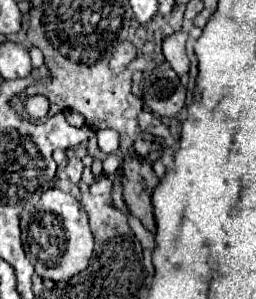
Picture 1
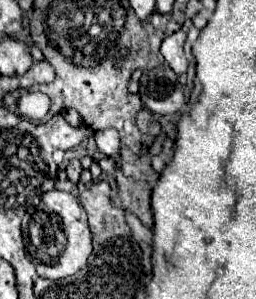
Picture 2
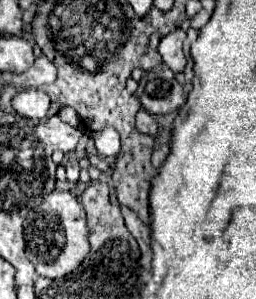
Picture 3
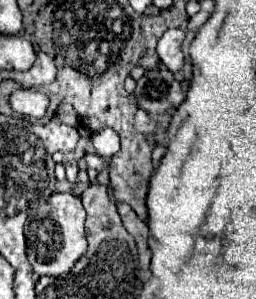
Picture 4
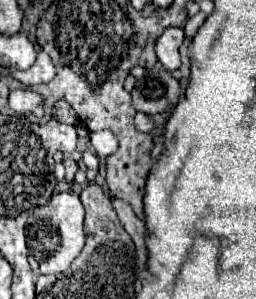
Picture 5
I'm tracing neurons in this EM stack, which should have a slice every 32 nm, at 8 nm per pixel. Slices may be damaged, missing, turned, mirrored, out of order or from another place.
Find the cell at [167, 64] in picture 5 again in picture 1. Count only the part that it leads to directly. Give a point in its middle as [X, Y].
[175, 51]

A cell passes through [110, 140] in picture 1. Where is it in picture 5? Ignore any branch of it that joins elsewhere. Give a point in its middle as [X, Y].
[104, 142]

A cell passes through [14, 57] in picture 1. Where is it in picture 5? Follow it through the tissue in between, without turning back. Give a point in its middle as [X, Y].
[17, 52]

